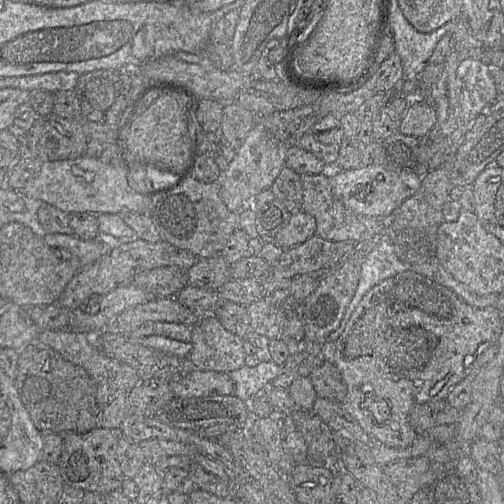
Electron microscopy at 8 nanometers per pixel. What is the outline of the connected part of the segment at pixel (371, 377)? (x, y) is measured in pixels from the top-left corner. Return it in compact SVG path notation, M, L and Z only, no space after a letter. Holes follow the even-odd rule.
M411 270L388 278L375 285L362 297L339 337L329 346L329 358L340 372L347 387L347 393L341 401L341 405L375 443L393 448L409 447L418 436L408 421L411 408L415 404L446 400L450 390L466 376L466 363L472 362L472 356L476 354L479 346L483 343L498 342L501 330L501 321L496 307L473 307L467 304L451 289ZM375 398L382 398L389 404L390 416L384 423L377 423L373 414L367 409L366 405Z

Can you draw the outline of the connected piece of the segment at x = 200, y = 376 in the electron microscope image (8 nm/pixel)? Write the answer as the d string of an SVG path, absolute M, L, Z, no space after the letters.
M193 369L169 383L179 398L231 395L234 392L234 383L228 373L216 371Z

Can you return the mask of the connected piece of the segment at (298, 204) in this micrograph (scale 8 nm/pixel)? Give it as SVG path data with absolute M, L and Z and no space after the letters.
M284 166L273 182L271 190L290 213L302 210L302 183L300 175L288 166Z

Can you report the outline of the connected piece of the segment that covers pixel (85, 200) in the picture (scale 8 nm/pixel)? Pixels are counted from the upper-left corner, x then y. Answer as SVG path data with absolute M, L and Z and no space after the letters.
M85 155L76 159L39 163L39 173L21 190L26 196L42 200L63 212L119 214L121 212L149 213L151 199L134 191L128 184L128 173L121 164L107 165Z

